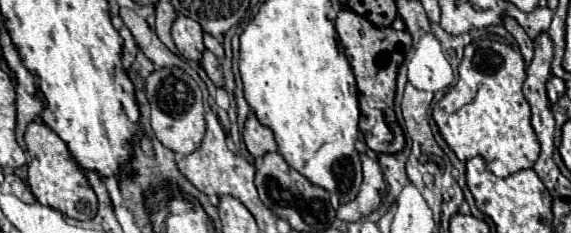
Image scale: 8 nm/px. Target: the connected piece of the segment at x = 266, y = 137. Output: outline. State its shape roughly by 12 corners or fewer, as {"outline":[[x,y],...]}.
{"outline":[[254,114],[244,128],[244,144],[254,158],[276,152],[272,130]]}

